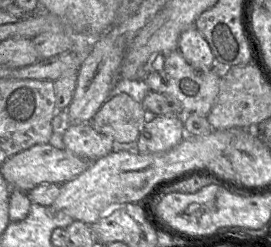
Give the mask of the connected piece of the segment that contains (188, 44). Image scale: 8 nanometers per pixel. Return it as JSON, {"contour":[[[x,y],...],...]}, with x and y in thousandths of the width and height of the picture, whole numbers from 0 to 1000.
{"contour":[[[720,105],[664,142],[657,202],[720,279],[775,287],[793,275],[793,231],[775,186]]]}

